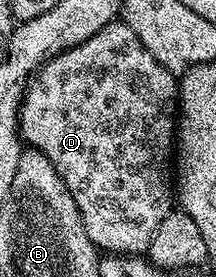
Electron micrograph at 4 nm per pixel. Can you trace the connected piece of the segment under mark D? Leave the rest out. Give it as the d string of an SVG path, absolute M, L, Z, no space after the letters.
M124 22L103 26L99 34L46 60L25 86L19 113L19 136L30 149L42 152L61 176L98 249L109 254L145 254L159 222L175 200L171 149L175 144L175 113L179 80L168 72Z

